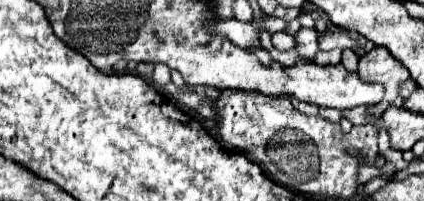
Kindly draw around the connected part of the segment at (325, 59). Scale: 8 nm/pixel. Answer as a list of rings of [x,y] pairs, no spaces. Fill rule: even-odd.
[[[334,49],[334,51],[318,51],[318,55],[312,61],[322,63],[322,65],[334,65],[334,63],[340,63],[340,57],[342,57],[342,51],[338,51],[338,49]]]

